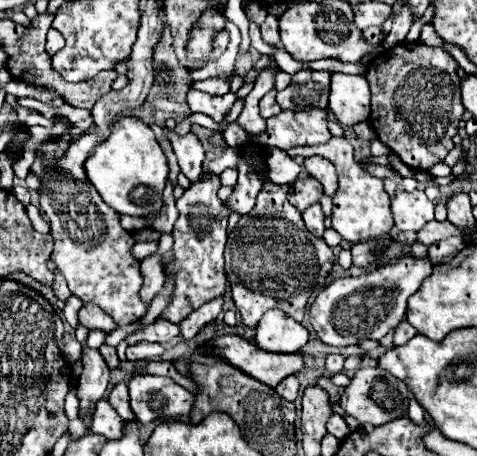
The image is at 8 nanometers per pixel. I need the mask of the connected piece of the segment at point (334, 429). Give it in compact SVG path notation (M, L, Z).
M334 414L334 416L328 420L328 432L330 432L332 436L336 436L338 440L344 440L344 436L348 436L350 430L348 430L344 418L342 418L340 414Z

